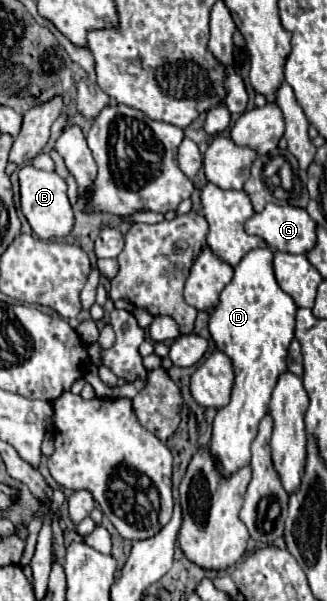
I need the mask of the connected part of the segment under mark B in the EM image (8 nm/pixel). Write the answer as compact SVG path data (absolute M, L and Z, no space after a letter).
M24 166L18 172L18 180L20 180L20 206L22 206L22 214L26 216L28 224L32 226L34 234L42 240L48 238L62 238L72 230L74 224L74 214L72 214L72 206L66 198L66 182L56 174L56 172L46 172L46 170L38 170L34 166Z

